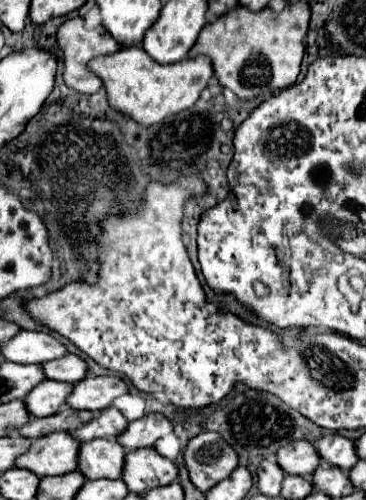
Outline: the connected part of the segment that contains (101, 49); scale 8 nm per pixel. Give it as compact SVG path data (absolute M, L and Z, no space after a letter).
M81 17L67 19L67 21L57 29L57 47L59 47L61 53L63 53L63 63L65 63L63 81L65 81L65 85L69 85L71 89L75 89L75 91L79 91L79 93L87 93L87 95L97 93L97 91L101 89L101 81L99 81L93 73L87 71L87 63L89 63L93 57L109 55L109 53L119 51L117 41L115 41L103 27L85 29Z

